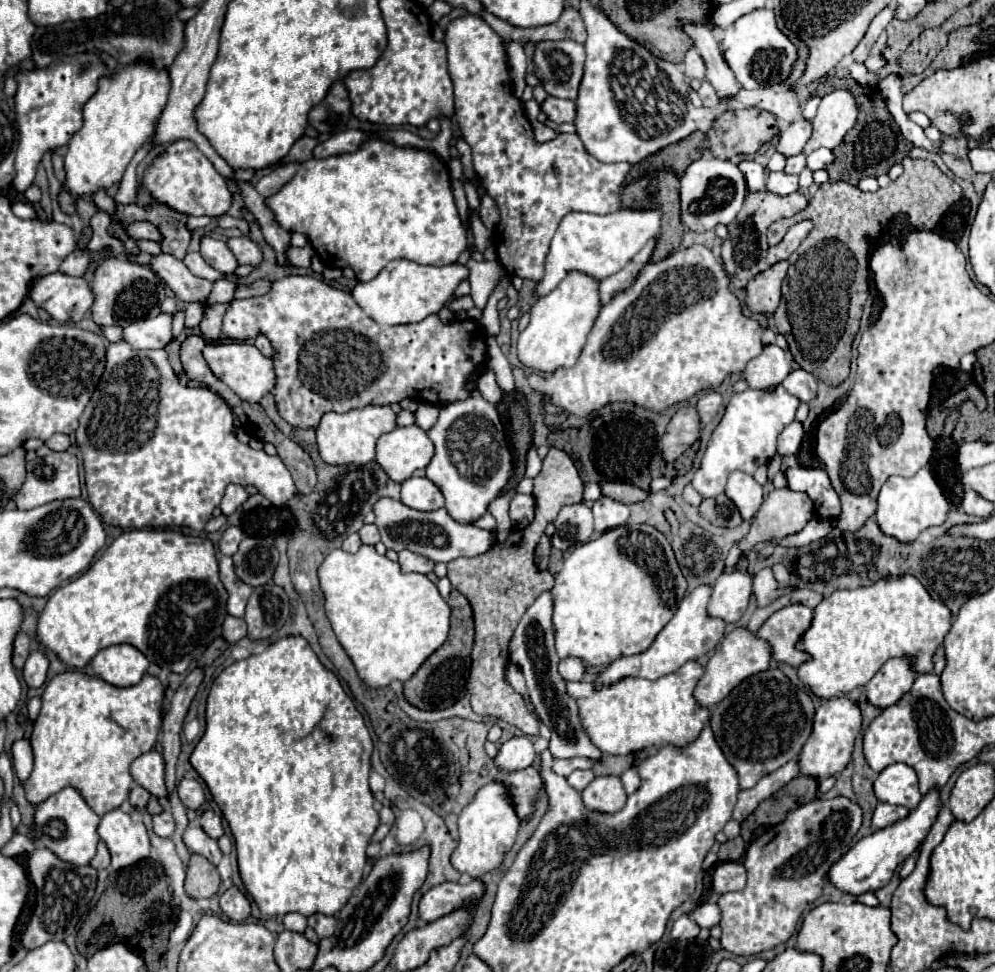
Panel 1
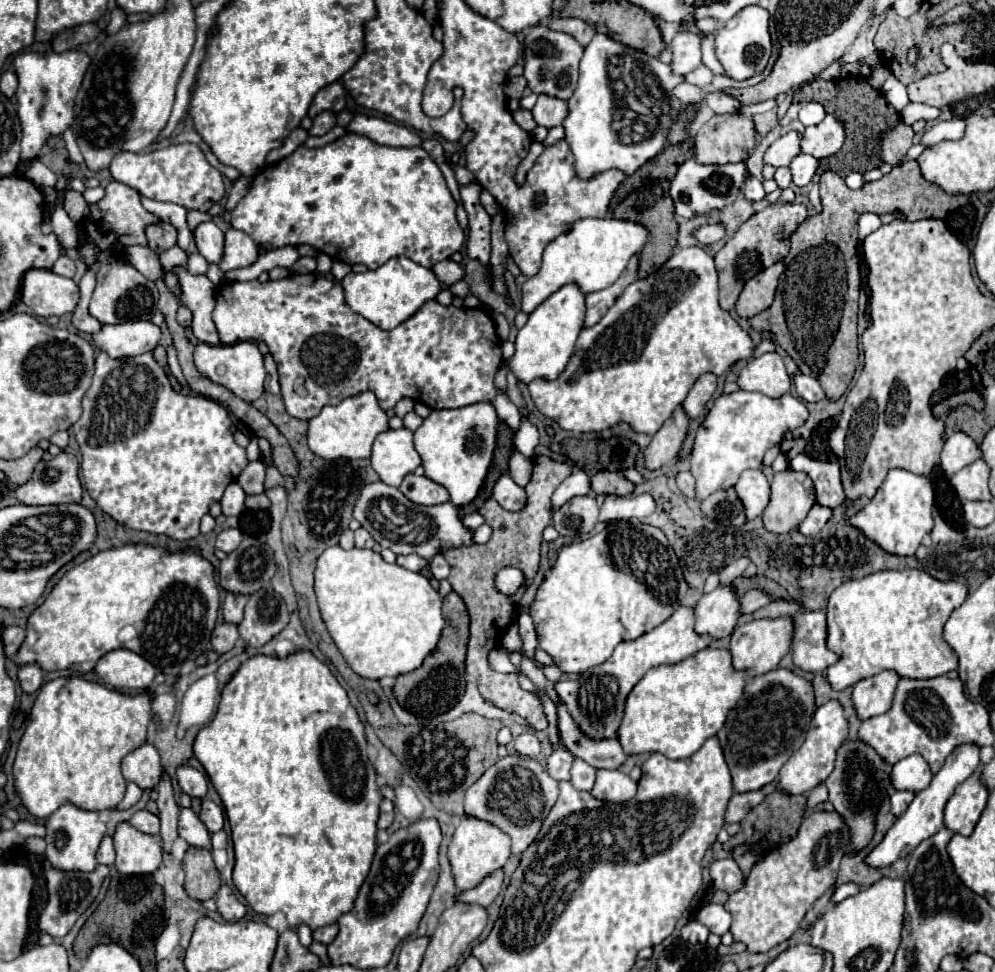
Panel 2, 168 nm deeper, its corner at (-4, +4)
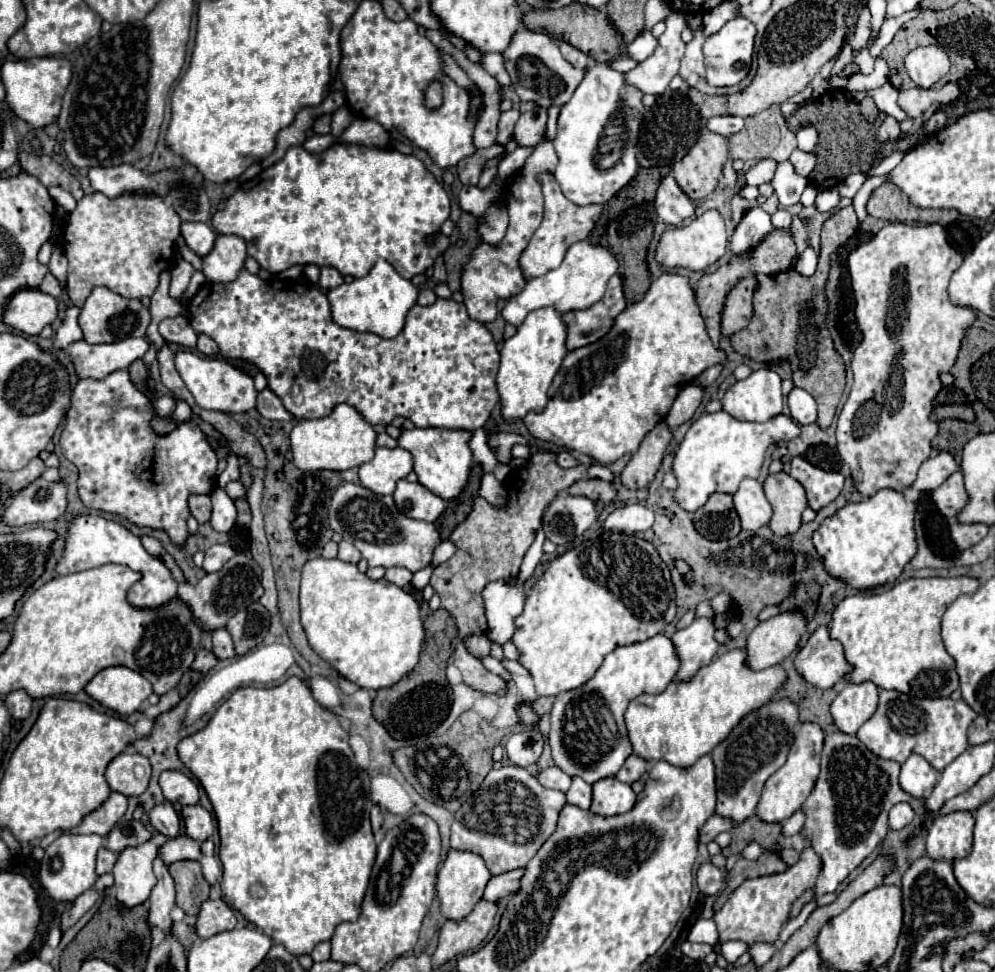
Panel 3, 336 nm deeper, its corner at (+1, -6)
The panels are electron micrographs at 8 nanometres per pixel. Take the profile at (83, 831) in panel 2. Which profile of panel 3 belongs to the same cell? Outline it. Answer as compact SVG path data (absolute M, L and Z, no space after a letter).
M60 835L48 849L40 863L40 883L48 895L58 903L70 903L86 889L94 885L98 875L94 873L94 861L98 849L104 845L100 835Z

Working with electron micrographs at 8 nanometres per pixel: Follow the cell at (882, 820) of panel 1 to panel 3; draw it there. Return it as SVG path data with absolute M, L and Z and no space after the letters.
M898 803L898 805L892 807L892 811L890 811L890 815L888 815L888 827L898 831L898 829L906 827L908 823L912 823L914 817L916 817L916 813L914 813L914 809L910 807L910 803Z

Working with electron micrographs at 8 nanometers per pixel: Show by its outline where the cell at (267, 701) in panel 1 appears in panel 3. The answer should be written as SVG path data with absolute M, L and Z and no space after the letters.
M290 677L282 685L276 687L242 687L236 689L210 717L206 727L196 731L190 737L184 737L178 743L178 757L182 763L192 771L192 775L202 783L216 821L218 821L218 833L220 833L220 861L224 865L224 879L222 879L222 895L226 903L230 903L232 909L240 911L244 919L256 923L256 927L262 929L264 935L268 935L274 943L284 945L294 955L310 955L310 951L322 943L330 941L334 935L336 925L344 921L354 921L360 915L362 899L370 881L370 871L376 859L376 841L370 829L370 775L366 771L358 771L358 765L354 761L354 753L348 745L348 733L342 727L340 719L324 709L314 697L308 685L298 679Z

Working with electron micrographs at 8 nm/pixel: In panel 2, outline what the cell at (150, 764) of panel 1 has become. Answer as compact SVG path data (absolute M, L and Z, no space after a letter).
M145 743L123 759L121 771L125 781L137 783L141 789L155 789L161 781L161 757L153 745Z

